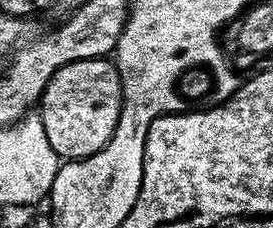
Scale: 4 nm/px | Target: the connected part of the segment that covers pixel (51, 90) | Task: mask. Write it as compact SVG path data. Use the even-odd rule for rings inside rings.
M109 58L76 60L63 66L45 83L39 101L47 142L62 161L82 160L98 152L111 138L122 114L121 76Z

